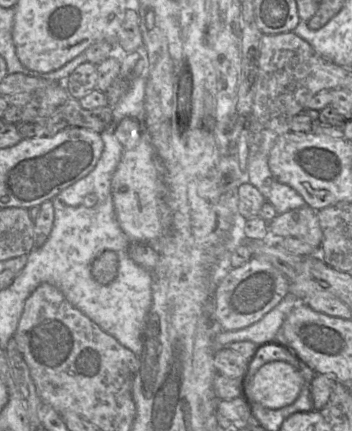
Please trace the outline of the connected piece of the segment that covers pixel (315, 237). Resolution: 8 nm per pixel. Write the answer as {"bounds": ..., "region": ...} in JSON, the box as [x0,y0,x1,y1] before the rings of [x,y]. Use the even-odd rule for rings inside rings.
{"bounds":[268,205,323,248],"region":[[[307,205],[276,215],[268,229],[274,238],[297,237],[314,248],[319,248],[323,239],[317,211]]]}

